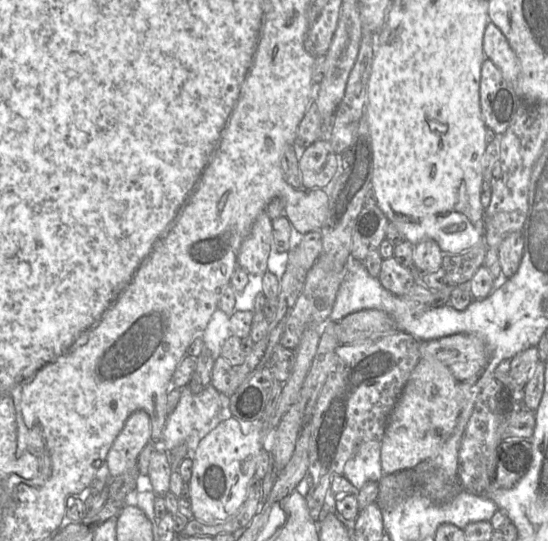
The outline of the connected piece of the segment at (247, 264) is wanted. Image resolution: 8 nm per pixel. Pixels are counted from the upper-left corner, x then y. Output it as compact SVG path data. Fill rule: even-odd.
M266 210L255 220L249 235L243 240L237 266L248 274L263 276L268 271L268 259L273 244L272 219Z

